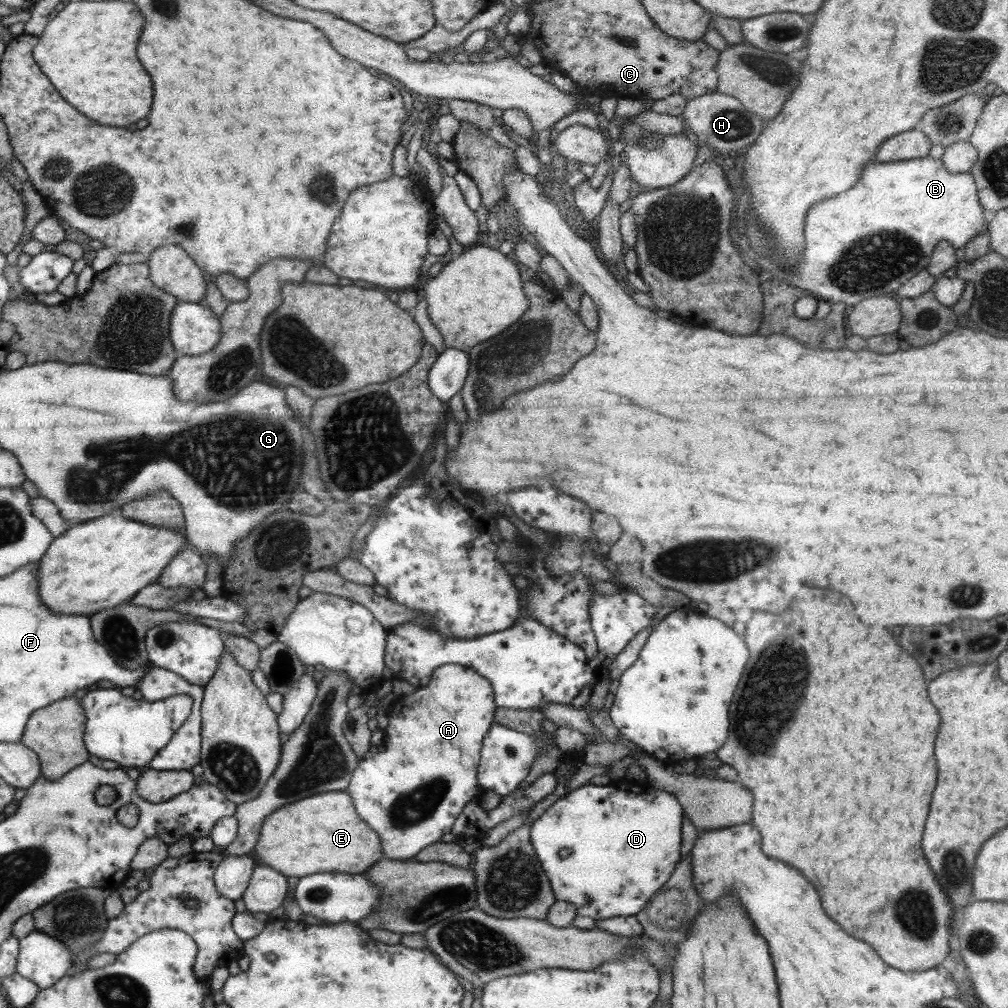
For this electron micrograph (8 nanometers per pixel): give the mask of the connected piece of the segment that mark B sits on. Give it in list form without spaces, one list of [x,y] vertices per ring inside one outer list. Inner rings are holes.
[[[929,155],[907,161],[880,162],[876,159],[870,160],[864,165],[861,177],[850,190],[846,190],[842,194],[836,194],[834,198],[826,198],[826,200],[821,200],[818,204],[813,204],[808,209],[805,218],[805,247],[796,266],[786,272],[788,274],[788,282],[799,290],[808,290],[813,296],[828,301],[830,304],[842,302],[846,306],[855,306],[866,298],[894,295],[904,282],[908,282],[910,278],[913,278],[930,265],[931,254],[937,242],[948,241],[955,250],[962,248],[967,242],[970,242],[971,238],[985,231],[989,222],[989,215],[979,201],[974,177],[970,173],[952,174],[944,168],[940,159],[934,159]]]

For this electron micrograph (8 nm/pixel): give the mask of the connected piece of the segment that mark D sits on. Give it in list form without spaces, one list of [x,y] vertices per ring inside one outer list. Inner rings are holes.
[[[614,782],[605,786],[586,783],[556,800],[530,825],[531,843],[555,900],[571,902],[576,906],[577,916],[590,917],[595,921],[638,914],[652,899],[654,892],[669,880],[681,860],[680,830],[684,813],[679,800],[669,792],[637,782],[622,782],[622,786],[627,787],[620,788]],[[562,848],[570,848],[572,852],[562,858],[558,855]]]

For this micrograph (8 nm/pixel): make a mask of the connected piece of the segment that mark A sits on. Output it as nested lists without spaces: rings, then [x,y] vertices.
[[[461,665],[439,666],[436,670],[433,670],[430,680],[425,685],[419,687],[414,693],[398,697],[390,704],[387,709],[389,723],[383,730],[385,734],[383,744],[386,748],[384,748],[384,751],[375,754],[373,758],[368,757],[359,762],[358,767],[354,769],[348,789],[345,791],[352,796],[352,802],[354,802],[354,808],[356,808],[358,816],[382,838],[380,844],[382,844],[382,850],[386,857],[392,860],[406,860],[416,856],[418,851],[433,845],[442,834],[451,832],[452,826],[462,813],[464,806],[470,801],[478,799],[484,793],[484,790],[478,785],[477,768],[480,763],[483,738],[494,723],[493,718],[496,709],[497,706],[490,681],[480,676],[475,670]]]

